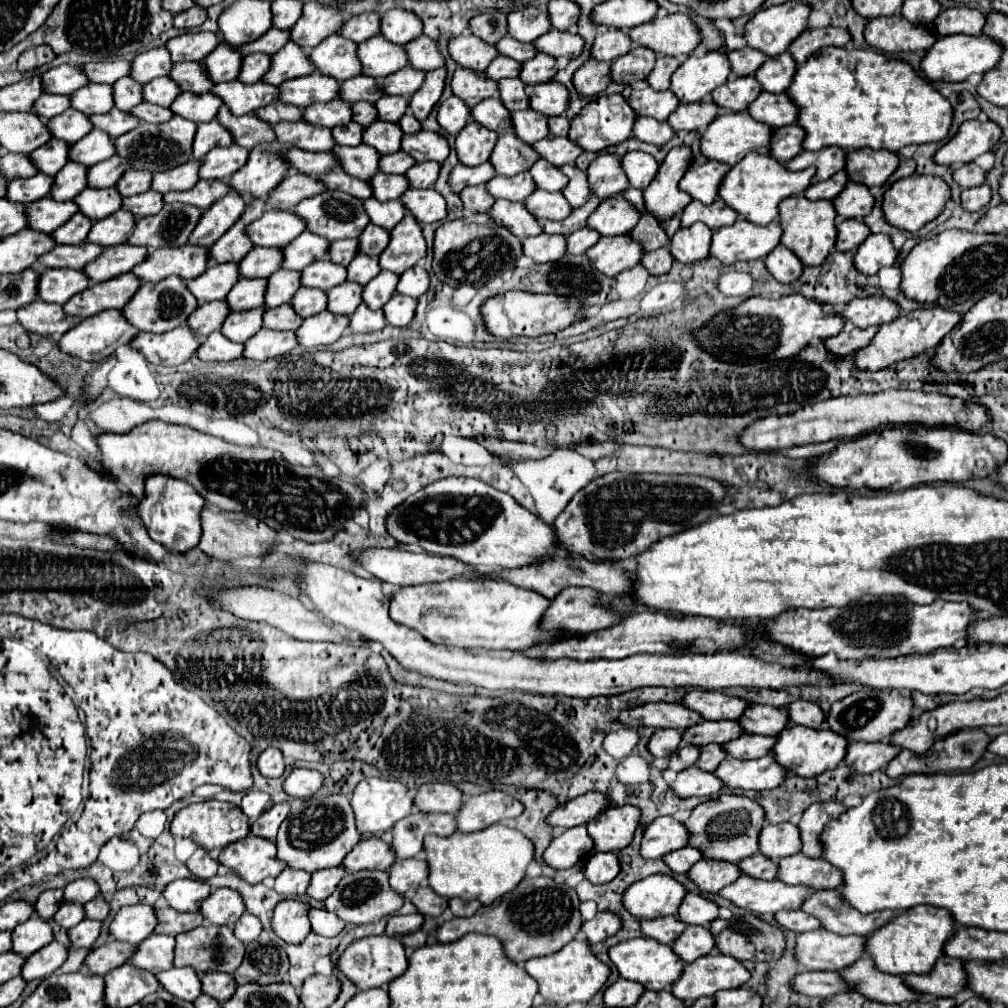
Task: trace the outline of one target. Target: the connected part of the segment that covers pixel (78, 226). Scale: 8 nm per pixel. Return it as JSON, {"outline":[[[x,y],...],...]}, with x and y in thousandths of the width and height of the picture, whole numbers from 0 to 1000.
{"outline":[[[73,211],[62,225],[58,225],[50,235],[56,243],[79,243],[83,241],[87,229],[91,225],[91,219],[85,217],[81,211]]]}

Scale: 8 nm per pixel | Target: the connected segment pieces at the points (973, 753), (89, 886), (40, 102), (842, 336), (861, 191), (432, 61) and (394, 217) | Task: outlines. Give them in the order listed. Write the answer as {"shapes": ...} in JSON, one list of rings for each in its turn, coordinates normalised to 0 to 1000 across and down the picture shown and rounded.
{"shapes":[[[[954,723],[950,727],[944,727],[937,733],[931,733],[925,743],[921,743],[917,749],[905,749],[899,757],[895,757],[895,747],[891,747],[879,761],[879,769],[889,773],[895,769],[903,769],[903,767],[944,767],[944,765],[958,765],[962,763],[978,745],[980,737],[984,735],[984,731],[976,725],[976,723]]],[[[77,872],[77,874],[71,874],[63,880],[63,894],[83,898],[91,890],[95,890],[97,886],[99,886],[97,878],[91,872]]],[[[42,92],[36,100],[32,110],[42,116],[42,118],[50,118],[54,114],[60,114],[62,110],[65,110],[69,106],[69,98],[67,94],[50,94],[50,92]]],[[[839,320],[835,330],[831,330],[829,334],[823,334],[823,336],[817,338],[817,344],[825,352],[839,354],[839,352],[845,352],[847,348],[859,344],[863,340],[863,336],[869,332],[869,328],[871,328],[871,324],[861,324],[861,326],[845,324],[843,326],[843,320]]],[[[841,182],[839,189],[835,189],[835,193],[825,201],[835,217],[857,217],[867,205],[867,195],[857,184]]],[[[417,35],[411,41],[401,45],[403,55],[405,55],[405,64],[409,68],[417,68],[417,70],[427,70],[427,68],[435,68],[440,66],[440,57],[433,47],[433,41]]],[[[367,195],[361,199],[361,205],[363,205],[363,213],[367,213],[367,221],[381,225],[385,229],[391,227],[393,221],[403,213],[403,207],[395,199],[377,201],[371,195]]]]}

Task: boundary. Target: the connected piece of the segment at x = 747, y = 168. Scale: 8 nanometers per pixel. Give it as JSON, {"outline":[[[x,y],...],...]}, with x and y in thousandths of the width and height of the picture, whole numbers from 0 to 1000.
{"outline":[[[744,152],[744,154],[740,154],[740,158],[730,162],[718,174],[718,178],[712,186],[712,195],[718,197],[720,203],[726,205],[740,219],[760,223],[760,221],[764,221],[772,215],[772,201],[780,195],[798,191],[798,188],[806,180],[806,176],[808,176],[808,166],[802,166],[802,168],[796,168],[796,170],[782,170],[766,154]]]}

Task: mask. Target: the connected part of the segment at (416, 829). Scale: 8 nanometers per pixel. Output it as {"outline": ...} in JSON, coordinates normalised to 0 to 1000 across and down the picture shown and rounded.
{"outline":[[[407,807],[389,820],[389,844],[393,852],[407,852],[419,846],[419,832],[425,826],[444,830],[452,824],[452,811],[442,807]]]}

